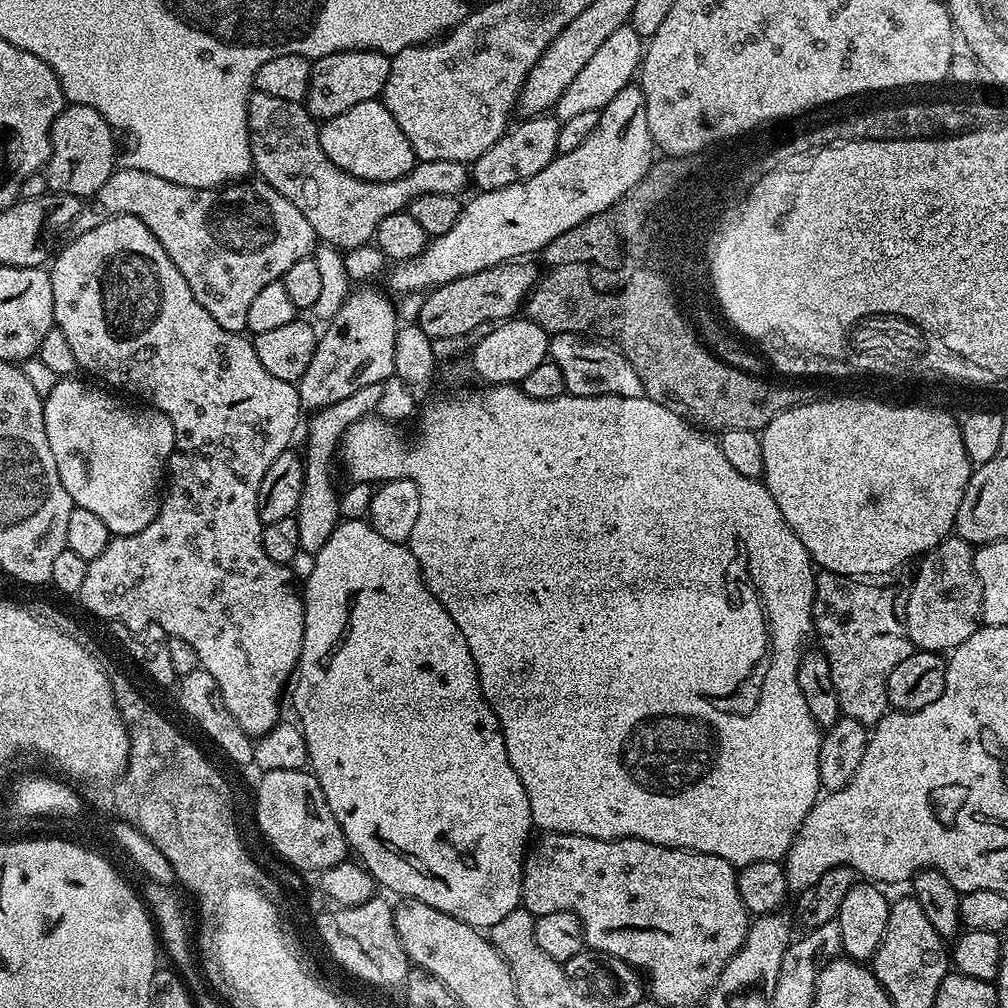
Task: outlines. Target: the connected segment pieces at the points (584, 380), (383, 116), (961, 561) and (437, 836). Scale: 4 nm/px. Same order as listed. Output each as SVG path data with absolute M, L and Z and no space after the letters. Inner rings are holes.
M558 332L549 339L548 355L558 366L558 370L562 370L562 378L566 381L566 393L569 396L638 398L644 395L638 370L630 366L630 362L619 348L607 342L597 342L574 332Z
M379 99L350 106L346 114L338 114L333 120L323 121L319 130L326 158L330 158L334 166L363 180L397 180L418 163L410 146L410 138L402 134L402 126L394 122L394 114L390 114L390 110L386 110Z
M949 534L944 537L944 541L919 557L920 569L917 570L916 577L912 580L908 601L905 604L903 601L902 604L902 623L913 649L921 652L948 654L953 648L966 642L966 638L970 638L970 634L974 634L976 629L981 627L982 586L978 582L978 574L972 565L973 551L973 545L966 543L961 536Z
M367 519L346 520L339 524L334 530L334 534L330 534L326 546L322 546L322 550L315 553L313 560L316 561L313 562L312 569L308 572L308 581L302 584L302 595L304 598L304 641L302 642L300 663L294 673L294 685L296 684L296 689L292 692L292 704L296 707L297 717L295 716L295 719L298 721L302 735L305 736L308 764L322 786L322 794L326 794L328 809L334 814L338 826L342 826L342 834L346 838L349 849L355 855L356 852L360 855L357 856L359 863L368 869L368 873L381 889L389 888L390 891L397 892L400 898L426 902L426 906L434 906L434 910L442 910L446 914L450 914L454 918L466 922L471 928L477 930L492 928L494 922L502 922L502 918L506 918L506 914L510 914L510 910L521 907L520 877L524 874L524 858L526 849L530 844L528 831L533 831L534 825L532 815L530 814L530 802L526 798L526 790L522 790L522 782L518 778L518 774L514 774L514 766L510 766L510 758L506 754L504 735L500 729L500 723L480 689L480 679L476 673L476 663L470 654L470 646L466 642L462 630L458 630L454 618L450 618L450 614L446 614L442 602L438 602L438 598L434 598L432 591L424 585L424 578L420 575L418 562L414 558L414 554L407 543L395 544L392 541L387 541L386 538L382 538L382 535L378 534L376 529L372 528L372 525L369 524Z

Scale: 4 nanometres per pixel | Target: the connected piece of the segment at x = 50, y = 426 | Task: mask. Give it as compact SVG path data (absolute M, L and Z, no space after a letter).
M57 379L54 390L44 397L46 438L50 442L50 450L54 450L58 478L62 478L62 486L66 486L66 494L70 494L73 505L102 518L112 536L138 534L138 530L146 530L156 517L156 499L162 488L162 477L176 446L174 426L162 411L151 406L131 408L119 400L119 395L103 387L91 388L76 379Z

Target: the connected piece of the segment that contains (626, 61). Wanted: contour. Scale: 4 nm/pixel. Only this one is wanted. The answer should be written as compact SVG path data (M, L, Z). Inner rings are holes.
M631 23L623 24L617 32L610 34L610 38L606 42L602 42L598 54L594 54L594 58L590 58L590 62L586 62L584 72L578 74L578 78L561 98L558 105L559 119L565 121L586 110L600 112L604 109L610 102L610 98L614 98L614 94L618 94L618 90L627 88L633 83L645 47L645 41L637 32L632 31Z

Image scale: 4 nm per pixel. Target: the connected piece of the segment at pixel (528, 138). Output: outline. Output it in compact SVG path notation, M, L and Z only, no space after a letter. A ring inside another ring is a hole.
M555 115L530 116L519 121L521 124L509 127L490 150L486 150L470 165L470 180L482 192L502 190L502 186L514 186L514 182L522 182L534 178L538 170L546 170L558 153L558 130L561 121Z

